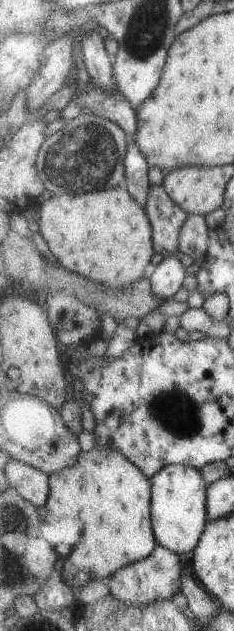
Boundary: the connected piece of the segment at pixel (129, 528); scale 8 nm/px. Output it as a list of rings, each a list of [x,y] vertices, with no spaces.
[[[99,446],[88,451],[83,452],[80,455],[79,461],[73,466],[67,469],[62,469],[58,473],[51,475],[51,497],[49,498],[48,504],[45,511],[52,513],[56,516],[71,516],[79,517],[84,523],[84,537],[82,542],[69,551],[69,557],[66,560],[63,577],[71,586],[84,586],[91,580],[102,579],[109,582],[113,576],[119,572],[120,569],[137,563],[138,561],[147,559],[152,556],[156,548],[159,545],[159,538],[156,536],[155,526],[153,522],[153,481],[149,479],[144,471],[135,463],[132,462],[131,458],[128,458],[123,452],[117,450],[109,450],[109,448],[102,449]]]

